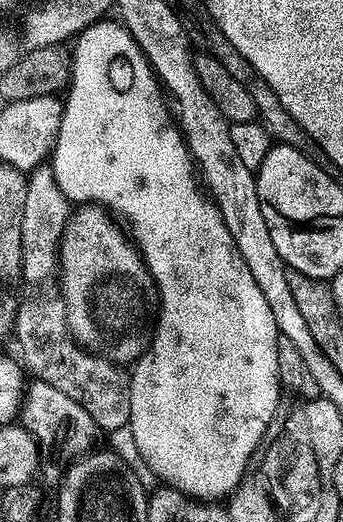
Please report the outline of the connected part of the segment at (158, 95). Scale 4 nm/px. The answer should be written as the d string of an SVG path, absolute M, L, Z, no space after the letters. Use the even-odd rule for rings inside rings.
M102 19L89 25L77 34L71 48L71 72L67 92L63 97L61 125L58 127L56 144L51 150L51 168L65 197L73 203L92 203L94 206L122 217L133 232L132 244L140 254L150 275L152 284L157 285L157 297L161 300L161 310L157 313L157 326L152 326L147 348L137 358L131 369L129 390L131 391L131 415L129 416L128 432L133 432L133 441L145 460L145 465L157 477L162 477L166 486L178 489L188 497L196 497L202 501L212 502L214 499L228 498L236 489L241 476L249 462L249 456L256 453L261 444L267 427L278 416L277 404L281 401L283 386L279 379L279 355L277 354L277 324L275 315L271 315L271 307L267 307L267 299L263 299L263 291L259 291L259 283L251 275L247 263L243 263L243 255L239 255L239 247L235 247L235 239L231 239L231 231L227 231L227 223L223 223L223 215L217 210L213 198L203 188L199 180L199 170L189 154L189 148L182 135L174 114L165 106L167 102L163 86L157 79L143 51L135 43L120 20Z

